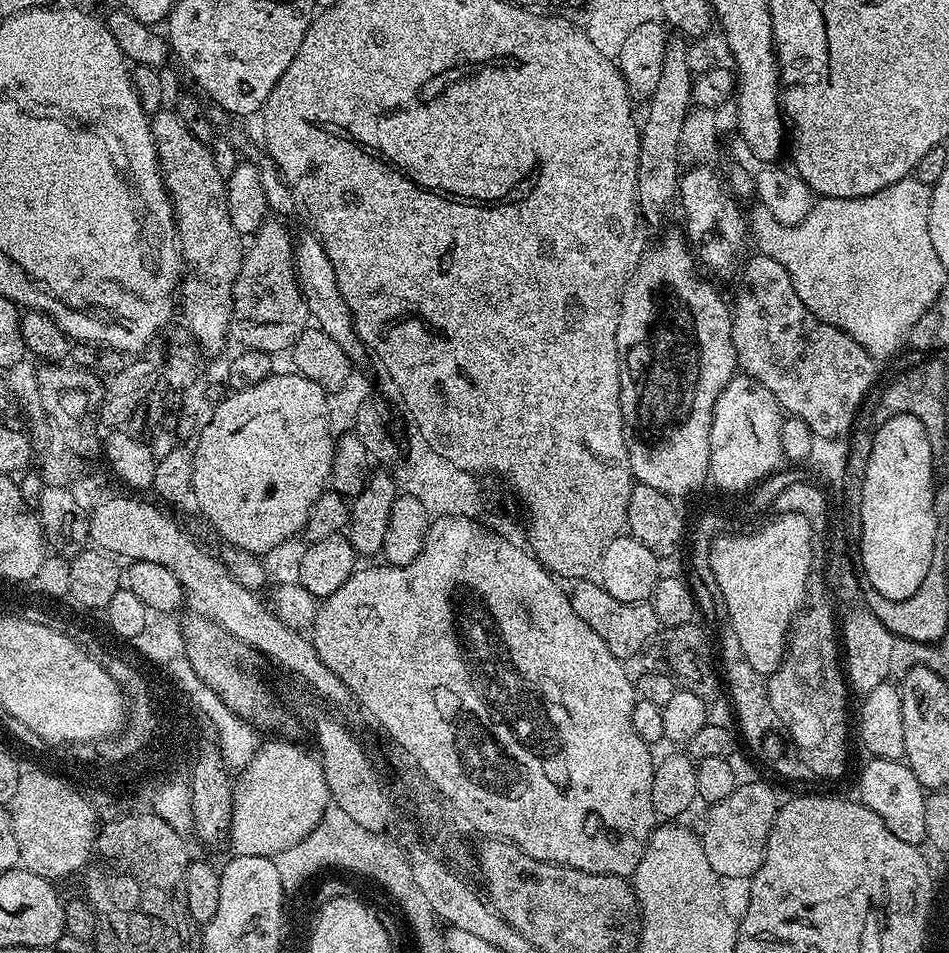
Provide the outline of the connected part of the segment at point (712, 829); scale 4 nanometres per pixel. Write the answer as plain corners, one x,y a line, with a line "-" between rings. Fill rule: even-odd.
752,780
749,784
737,783
730,798
722,798
722,802
711,805
707,809
702,839
706,858
717,876
725,881
747,881
759,870
762,866
762,858
766,858
766,842
774,826
777,807
778,799
776,800
775,790
760,780

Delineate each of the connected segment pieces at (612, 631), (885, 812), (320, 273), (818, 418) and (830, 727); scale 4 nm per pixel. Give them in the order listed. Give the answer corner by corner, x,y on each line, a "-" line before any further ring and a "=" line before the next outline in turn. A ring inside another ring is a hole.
592,578
581,579
573,588
576,589
571,589
570,595
574,614
578,614
578,618
582,618
582,622
586,622
586,626
590,626
590,630
594,630
594,634
598,634
606,646
610,646
610,654
614,654
614,658
628,662
631,656
638,655
652,639
652,643
657,639
662,625
651,603
618,602
618,598
606,594
604,587
=
875,758
867,761
869,764
860,772
859,803
866,805
902,842
910,842
917,846
927,841
926,834
926,802
924,797
926,789
914,778
904,760
878,760
=
309,234
295,241
294,255
296,258
296,281
300,287
302,298
308,307
309,317
314,321
315,327
321,328
338,346
342,346
342,354
352,361
353,365
363,365
364,359
369,359
370,353
361,342
356,332
356,323
352,317
350,306
346,306
346,298
342,298
336,289
336,279
330,266
330,258
315,235
=
753,254
748,261
746,260
743,261
743,264
745,263
744,273
740,276
740,285
736,288
736,301
733,299
730,304
732,309
732,341
734,342
739,371
751,378
751,380
757,380
759,384
766,386
766,390
770,390
770,394
774,394
774,398
780,403
781,409
788,416
802,418
802,422
806,422
806,426
810,426
813,436
819,438
821,441
832,440
835,436
841,436
841,438
847,437
853,429
856,413
861,409
862,403
869,398
870,393
873,391
871,388
872,383
876,380
877,361
865,348
858,346
858,342
854,342
854,338
850,338
850,334
846,334
840,328
822,323
804,305
802,298
798,298
798,290
794,290
794,282
790,282
790,274
786,274
786,269
779,262
774,262
774,258
=
812,571
806,578
806,594
804,595
804,603
796,619
792,622
792,627
788,629
788,639
784,645
784,657
778,666
778,670
774,670
774,674
767,677
768,693
770,694
770,706
774,706
774,714
778,714
781,725
787,729
788,736
792,740
792,745
798,750
798,754
802,758
804,765
808,767
809,773
814,777
821,776
824,780
836,780
848,768
848,696
849,689
846,687
845,673
842,671
842,648
838,643
838,617
834,611
834,600
830,595
830,584
823,575
819,576
819,571

